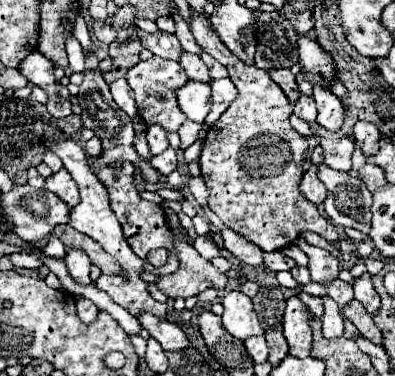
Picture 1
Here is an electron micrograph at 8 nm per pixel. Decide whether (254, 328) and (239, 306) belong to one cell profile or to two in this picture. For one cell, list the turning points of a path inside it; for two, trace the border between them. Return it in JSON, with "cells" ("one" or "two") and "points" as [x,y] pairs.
{"cells":"one","points":[[246,319]]}

